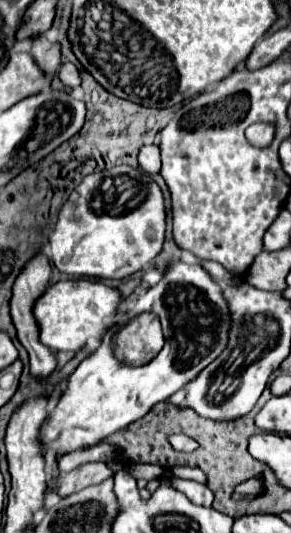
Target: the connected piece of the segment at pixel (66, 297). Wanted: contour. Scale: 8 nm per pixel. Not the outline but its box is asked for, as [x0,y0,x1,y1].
[32,279,120,351]

